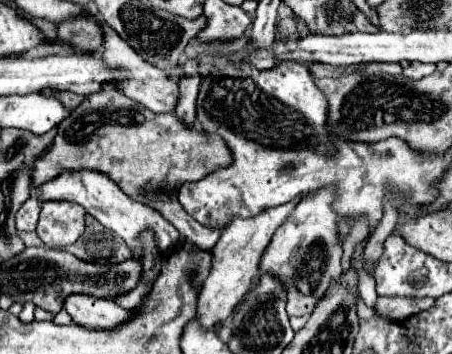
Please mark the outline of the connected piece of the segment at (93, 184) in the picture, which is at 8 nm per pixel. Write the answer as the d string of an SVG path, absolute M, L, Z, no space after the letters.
M64 171L64 175L58 175L56 179L50 179L48 183L36 187L36 191L38 191L40 201L64 199L64 201L80 203L104 227L116 231L126 241L126 245L130 247L130 251L134 255L140 255L140 243L136 241L136 237L146 227L150 227L156 233L158 247L160 247L162 253L170 251L180 241L180 233L176 231L176 227L172 223L168 223L156 209L124 195L124 191L120 191L120 187L116 187L116 183L112 183L112 179L108 179L108 175L100 175L100 171Z

